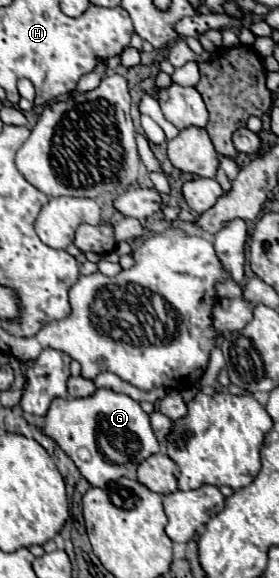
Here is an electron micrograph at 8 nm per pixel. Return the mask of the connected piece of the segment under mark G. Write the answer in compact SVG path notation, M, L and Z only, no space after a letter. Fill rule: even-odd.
M96 389L94 395L80 399L54 399L40 429L60 445L82 477L94 487L104 487L108 481L120 477L134 477L136 467L146 457L160 451L150 419L140 409L138 401L110 389Z

